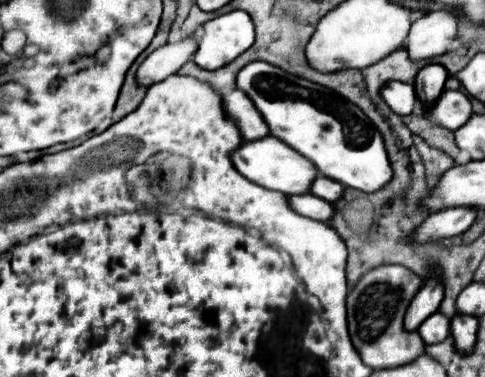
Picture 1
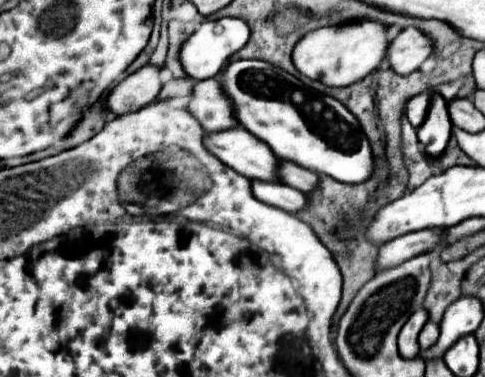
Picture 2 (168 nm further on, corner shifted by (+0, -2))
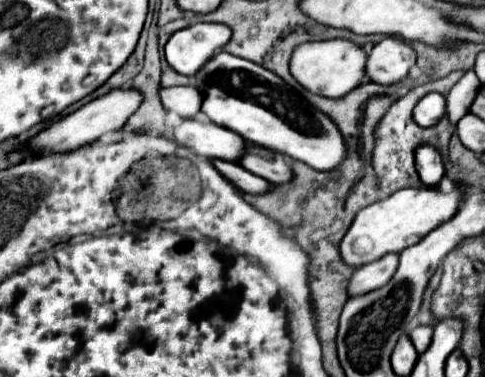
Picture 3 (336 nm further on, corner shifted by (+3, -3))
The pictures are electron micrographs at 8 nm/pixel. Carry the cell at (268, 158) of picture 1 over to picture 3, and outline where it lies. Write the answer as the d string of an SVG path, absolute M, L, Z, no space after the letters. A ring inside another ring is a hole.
M182 119L178 127L174 127L174 139L190 147L194 153L208 159L224 159L238 161L244 155L244 139L226 127L216 127L216 123L198 119Z

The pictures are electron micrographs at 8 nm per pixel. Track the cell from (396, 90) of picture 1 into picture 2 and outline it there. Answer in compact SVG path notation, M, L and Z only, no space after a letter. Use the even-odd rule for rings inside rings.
M417 94L415 98L409 98L405 104L405 116L407 120L417 128L425 114L427 114L427 106L429 106L429 94Z

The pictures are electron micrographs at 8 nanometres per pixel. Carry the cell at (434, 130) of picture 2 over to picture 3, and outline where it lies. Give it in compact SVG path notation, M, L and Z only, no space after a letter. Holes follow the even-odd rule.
M422 145L416 149L416 169L424 187L438 187L444 177L442 153L432 145Z

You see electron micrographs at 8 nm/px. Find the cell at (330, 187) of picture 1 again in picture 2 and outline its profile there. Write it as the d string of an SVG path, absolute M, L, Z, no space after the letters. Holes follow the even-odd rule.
M281 162L279 174L281 174L281 182L301 190L303 194L309 194L311 190L315 190L315 186L319 186L319 176L315 172L295 166L293 162Z

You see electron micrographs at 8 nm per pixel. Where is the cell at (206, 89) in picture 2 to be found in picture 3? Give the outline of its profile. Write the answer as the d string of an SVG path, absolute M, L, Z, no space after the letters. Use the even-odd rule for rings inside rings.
M162 87L160 101L166 111L176 111L184 119L200 115L200 91L196 87Z

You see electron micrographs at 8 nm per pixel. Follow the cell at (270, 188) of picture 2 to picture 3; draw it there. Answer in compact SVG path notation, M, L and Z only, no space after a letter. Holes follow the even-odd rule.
M210 159L210 163L218 169L220 175L224 175L232 185L236 185L244 193L260 195L260 193L266 193L270 189L270 185L264 179L260 179L258 175L252 175L250 171L246 171L238 163L224 163L220 159Z

